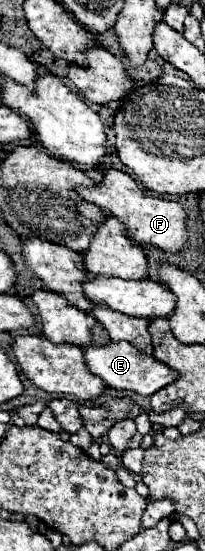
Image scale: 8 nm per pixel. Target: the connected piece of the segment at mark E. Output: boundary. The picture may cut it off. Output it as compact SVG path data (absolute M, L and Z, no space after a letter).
M110 343L106 347L94 347L94 345L90 345L90 347L84 349L84 355L86 355L88 369L94 375L102 377L108 387L112 387L112 389L124 389L124 391L134 391L138 395L152 395L152 393L160 391L162 387L174 383L180 377L178 371L170 369L166 363L160 363L154 357L148 357L148 355L140 353L130 343Z

